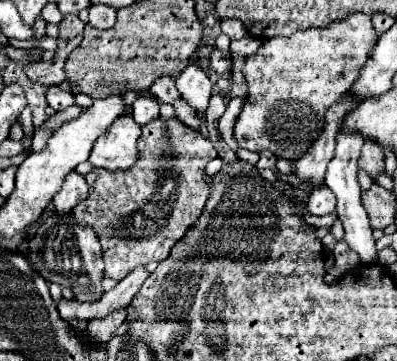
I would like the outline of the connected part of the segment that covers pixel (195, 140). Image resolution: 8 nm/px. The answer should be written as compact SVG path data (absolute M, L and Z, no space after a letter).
M156 118L142 126L138 140L140 158L124 172L94 168L84 178L88 182L88 198L72 210L74 220L94 228L106 264L106 276L122 280L134 268L168 258L170 248L186 234L186 230L202 214L210 196L204 182L204 170L218 154L212 142L200 132L186 128L178 118Z

